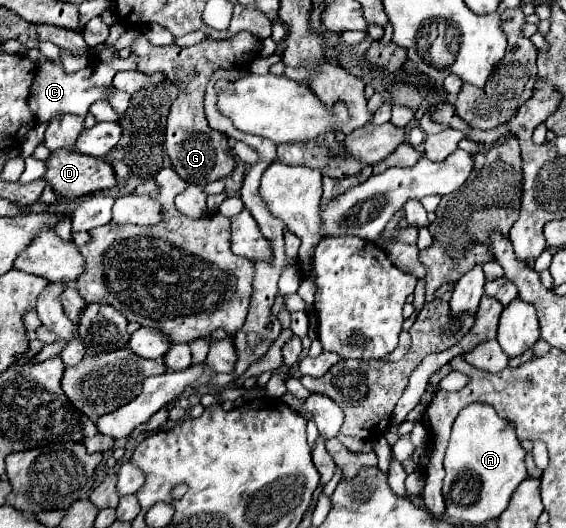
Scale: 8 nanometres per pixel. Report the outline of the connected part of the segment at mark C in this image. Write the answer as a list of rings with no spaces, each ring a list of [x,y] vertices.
[[[131,53],[131,55],[122,59],[118,57],[113,62],[100,62],[94,67],[85,67],[83,71],[79,73],[65,73],[61,69],[61,65],[55,65],[55,63],[45,63],[39,67],[37,75],[35,75],[35,81],[33,81],[33,87],[31,87],[31,95],[29,95],[29,107],[31,111],[37,115],[37,121],[51,121],[53,115],[61,115],[61,113],[73,113],[73,115],[87,115],[89,107],[99,101],[99,99],[105,99],[111,103],[111,107],[117,111],[117,113],[125,113],[127,105],[129,105],[129,99],[131,95],[129,93],[123,93],[119,91],[117,87],[113,87],[113,75],[117,71],[122,70],[137,70],[138,57]]]

